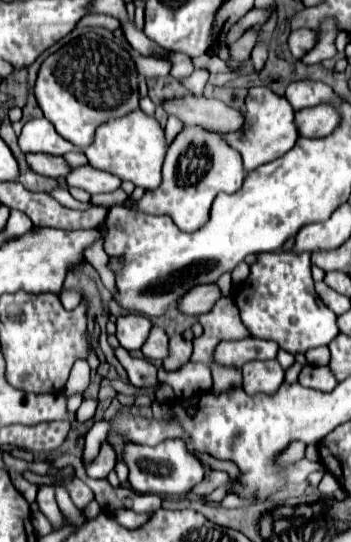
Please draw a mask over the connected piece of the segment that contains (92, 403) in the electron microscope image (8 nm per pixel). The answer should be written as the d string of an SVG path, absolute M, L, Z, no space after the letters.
M96 399L83 400L76 413L76 419L81 423L91 419L96 412L97 405L98 400Z

